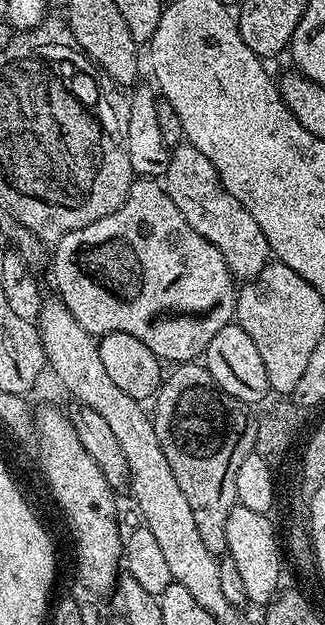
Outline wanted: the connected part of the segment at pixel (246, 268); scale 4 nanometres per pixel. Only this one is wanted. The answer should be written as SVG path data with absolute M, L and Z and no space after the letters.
M188 142L174 147L169 153L163 187L175 206L179 206L179 214L187 218L187 226L191 226L195 234L207 238L207 242L223 254L234 281L254 280L270 263L269 243L263 230L259 230L259 222L255 222L248 210L223 186L211 158L207 158L203 150Z

